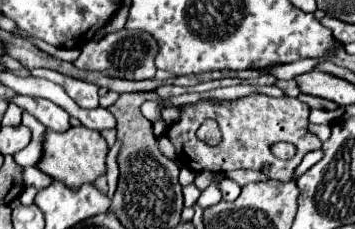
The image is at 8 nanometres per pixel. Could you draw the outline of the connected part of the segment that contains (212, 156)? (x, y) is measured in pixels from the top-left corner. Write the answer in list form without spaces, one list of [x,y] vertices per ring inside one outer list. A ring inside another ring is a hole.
[[[249,95],[243,99],[243,113],[233,113],[229,103],[217,101],[199,101],[195,105],[185,105],[181,107],[181,119],[167,129],[167,137],[175,147],[179,163],[195,173],[227,173],[233,169],[255,169],[263,171],[269,179],[275,181],[291,181],[301,159],[309,151],[321,149],[321,141],[309,131],[309,107],[293,97],[273,99],[267,95]],[[205,119],[215,119],[223,133],[223,141],[217,147],[199,141],[195,135],[195,131]],[[279,141],[295,145],[297,153],[293,159],[281,161],[279,157],[271,155],[271,145]]]

